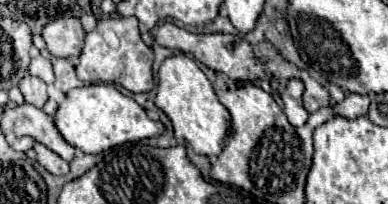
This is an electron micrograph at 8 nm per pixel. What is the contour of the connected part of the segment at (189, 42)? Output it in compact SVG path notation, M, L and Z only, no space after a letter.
M166 21L166 23L160 23L156 33L154 33L154 39L158 45L162 47L168 47L168 49L178 49L182 53L190 53L196 61L204 63L206 67L214 69L216 73L224 73L226 77L238 81L252 81L252 79L268 79L268 77L276 77L276 79L302 79L304 85L306 85L306 91L304 91L304 109L308 113L314 113L318 111L320 107L328 107L332 101L330 101L330 95L328 91L308 73L308 71L302 71L298 69L296 65L288 63L270 43L258 43L258 45L250 45L246 43L242 37L238 35L222 35L222 33L212 33L212 35L196 35L196 33L190 33L186 29L180 29L178 25Z

